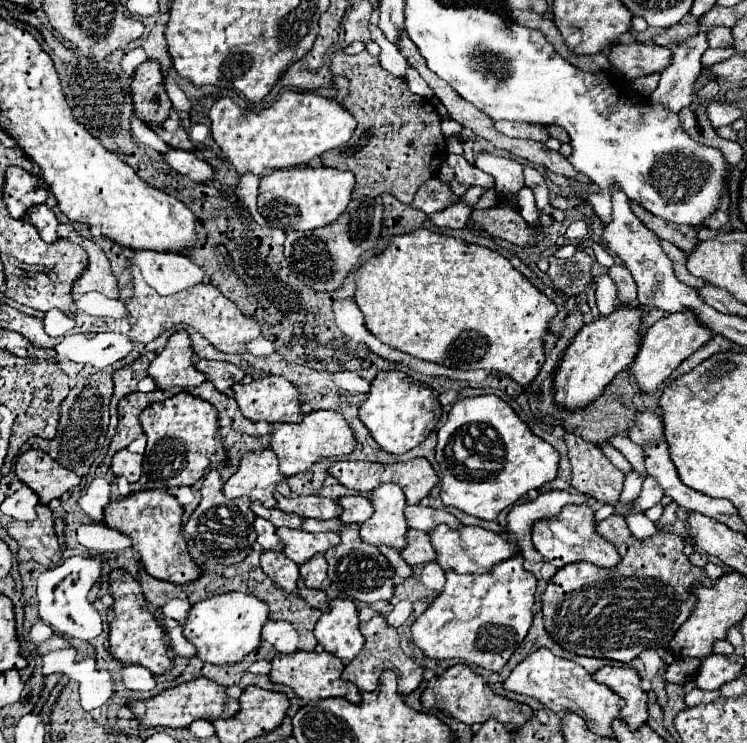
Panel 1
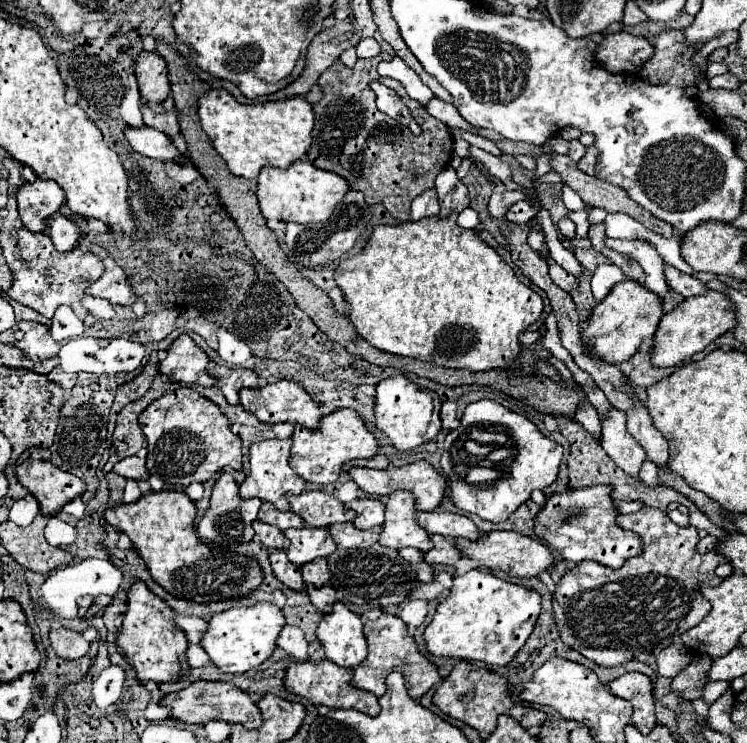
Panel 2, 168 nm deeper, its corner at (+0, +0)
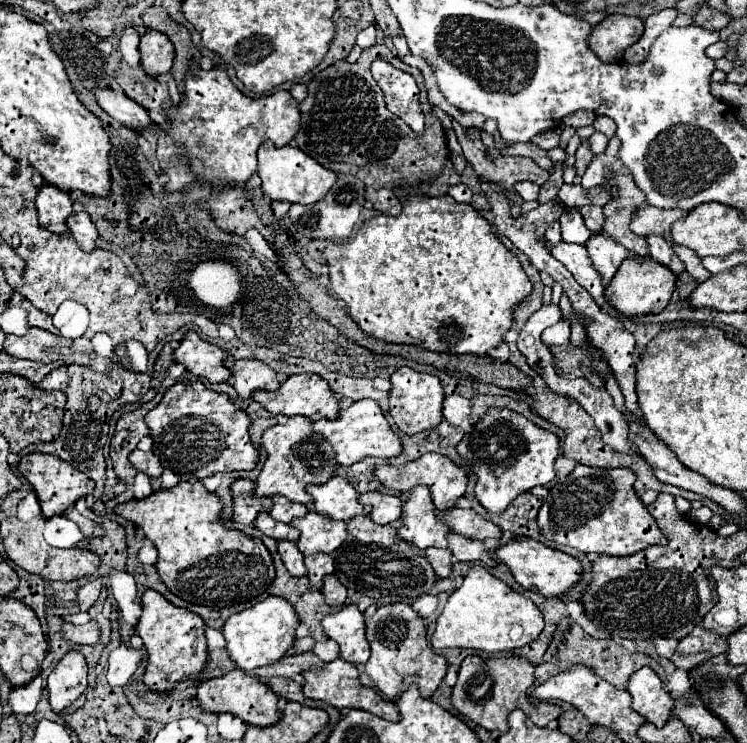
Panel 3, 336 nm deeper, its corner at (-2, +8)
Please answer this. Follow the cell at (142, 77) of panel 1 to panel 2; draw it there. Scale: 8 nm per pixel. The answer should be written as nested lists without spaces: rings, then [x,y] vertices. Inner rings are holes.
[[[141,52],[135,60],[135,74],[143,102],[161,104],[169,96],[171,88],[167,80],[167,66],[159,54]]]

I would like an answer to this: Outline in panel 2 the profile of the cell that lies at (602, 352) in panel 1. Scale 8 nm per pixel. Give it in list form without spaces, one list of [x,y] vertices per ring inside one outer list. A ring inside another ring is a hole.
[[[623,280],[609,292],[603,302],[593,308],[587,326],[581,332],[581,340],[595,358],[609,364],[623,364],[631,360],[635,352],[639,352],[641,344],[655,334],[661,316],[661,298],[655,298],[655,294],[643,290],[639,282]]]

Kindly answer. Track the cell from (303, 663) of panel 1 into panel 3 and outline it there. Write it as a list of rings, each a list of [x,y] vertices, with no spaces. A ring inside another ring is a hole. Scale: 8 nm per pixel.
[[[341,658],[325,664],[323,668],[319,670],[307,670],[303,672],[307,684],[303,686],[303,694],[311,700],[323,700],[331,706],[335,706],[337,710],[343,710],[343,708],[359,708],[359,710],[365,710],[365,712],[373,712],[375,716],[381,716],[385,720],[393,720],[397,722],[399,720],[399,708],[393,704],[393,702],[387,702],[383,700],[381,696],[377,696],[377,692],[361,686],[359,682],[359,672],[357,672],[357,666],[355,664],[349,664]]]

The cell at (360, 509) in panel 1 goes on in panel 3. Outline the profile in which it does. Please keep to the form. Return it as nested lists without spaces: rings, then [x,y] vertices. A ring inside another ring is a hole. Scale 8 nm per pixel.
[[[367,492],[367,494],[361,494],[359,502],[373,506],[373,512],[369,516],[377,524],[389,524],[393,520],[399,520],[401,510],[403,510],[401,498],[397,498],[393,494],[385,494],[385,492]]]

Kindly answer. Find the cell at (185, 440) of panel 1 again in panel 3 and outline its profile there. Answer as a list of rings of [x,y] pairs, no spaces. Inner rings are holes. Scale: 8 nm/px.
[[[177,382],[165,392],[163,400],[145,416],[145,424],[151,430],[153,452],[161,458],[161,464],[173,470],[183,482],[197,482],[217,472],[253,470],[259,462],[259,448],[253,446],[249,440],[249,426],[251,426],[249,414],[237,408],[227,394],[217,394],[203,386],[197,388],[185,382]]]

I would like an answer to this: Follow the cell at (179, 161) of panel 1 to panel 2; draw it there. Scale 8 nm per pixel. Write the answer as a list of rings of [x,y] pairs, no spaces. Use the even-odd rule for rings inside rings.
[[[127,128],[125,136],[133,150],[137,150],[143,156],[155,158],[159,162],[179,162],[187,160],[187,154],[181,154],[175,144],[159,130],[155,128]]]

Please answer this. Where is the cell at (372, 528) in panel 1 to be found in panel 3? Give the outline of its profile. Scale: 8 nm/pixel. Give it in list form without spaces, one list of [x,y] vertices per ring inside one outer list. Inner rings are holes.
[[[415,486],[409,492],[409,500],[403,504],[405,518],[399,530],[401,538],[413,546],[425,548],[447,548],[447,534],[451,528],[437,518],[431,492],[425,486]]]

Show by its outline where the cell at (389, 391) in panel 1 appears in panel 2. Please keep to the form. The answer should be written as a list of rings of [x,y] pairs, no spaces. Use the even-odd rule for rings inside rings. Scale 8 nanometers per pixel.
[[[405,376],[385,378],[377,384],[375,410],[373,410],[375,412],[375,426],[401,452],[411,450],[411,448],[415,448],[423,442],[429,442],[437,436],[437,432],[441,430],[439,410],[441,410],[441,402],[437,400],[437,396],[429,390],[419,388],[417,384],[413,384]]]

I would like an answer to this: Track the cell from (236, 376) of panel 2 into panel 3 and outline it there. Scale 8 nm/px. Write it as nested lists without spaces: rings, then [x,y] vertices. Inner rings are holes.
[[[229,358],[225,362],[225,366],[231,370],[233,378],[231,378],[231,384],[233,388],[237,390],[239,398],[251,398],[251,394],[255,390],[277,390],[281,386],[281,382],[277,380],[277,372],[273,368],[269,368],[267,364],[263,364],[261,360],[233,360]]]

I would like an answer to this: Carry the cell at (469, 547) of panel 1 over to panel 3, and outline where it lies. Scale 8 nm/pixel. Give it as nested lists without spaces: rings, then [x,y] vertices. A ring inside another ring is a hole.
[[[521,538],[521,540],[511,540],[509,544],[501,546],[497,550],[499,560],[509,566],[509,570],[513,572],[515,580],[523,586],[523,588],[535,588],[539,590],[539,594],[543,594],[545,598],[561,598],[565,596],[579,580],[583,574],[583,566],[575,556],[563,554],[561,550],[553,550],[547,548],[545,544],[537,544],[531,538]]]

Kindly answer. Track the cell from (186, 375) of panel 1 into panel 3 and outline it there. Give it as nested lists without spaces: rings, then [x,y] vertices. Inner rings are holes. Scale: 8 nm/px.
[[[189,330],[175,350],[175,362],[185,364],[189,372],[209,380],[211,384],[227,382],[231,378],[231,372],[225,368],[227,356],[227,350],[201,340],[195,330]]]

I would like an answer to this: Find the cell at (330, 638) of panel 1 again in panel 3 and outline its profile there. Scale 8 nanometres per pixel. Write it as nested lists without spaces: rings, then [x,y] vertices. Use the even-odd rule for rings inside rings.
[[[355,604],[343,606],[337,614],[323,618],[325,634],[341,648],[341,658],[353,664],[369,660],[369,642],[365,638],[365,618]]]

